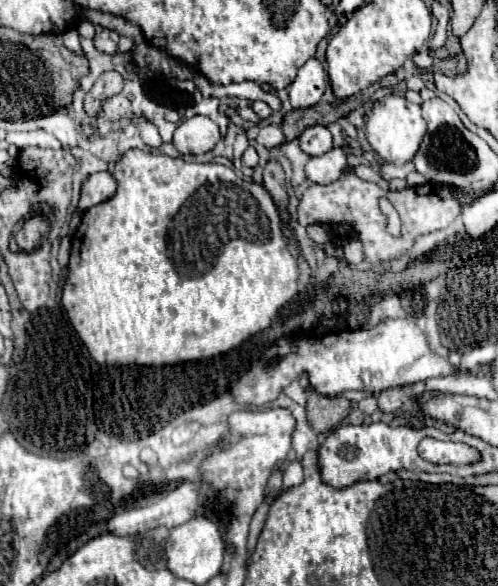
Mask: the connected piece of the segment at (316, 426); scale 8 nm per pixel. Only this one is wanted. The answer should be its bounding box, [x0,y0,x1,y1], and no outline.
[306,390,352,434]

